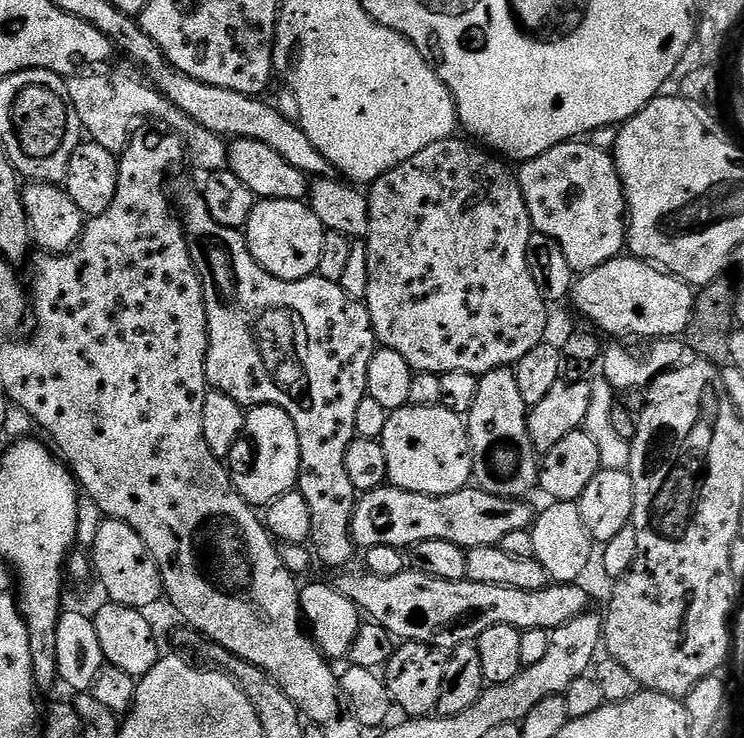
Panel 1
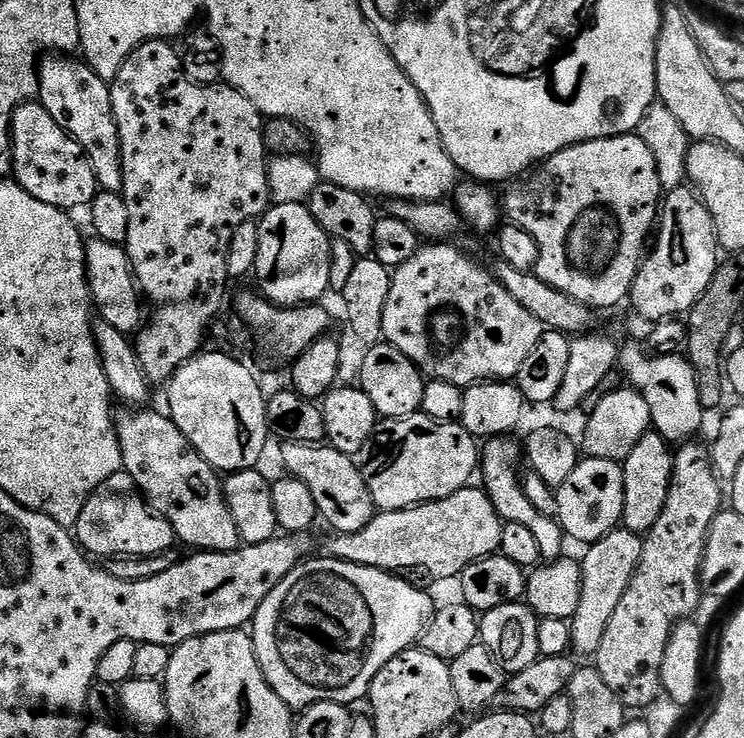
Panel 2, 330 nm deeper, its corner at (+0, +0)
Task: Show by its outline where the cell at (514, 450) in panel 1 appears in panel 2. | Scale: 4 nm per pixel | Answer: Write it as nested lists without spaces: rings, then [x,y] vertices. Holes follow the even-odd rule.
[[[511,435],[493,436],[485,443],[488,445],[483,445],[482,455],[478,461],[478,468],[482,476],[484,472],[482,487],[492,499],[492,505],[496,508],[501,521],[519,522],[521,526],[527,526],[534,533],[534,539],[538,542],[541,561],[559,560],[565,555],[566,537],[564,530],[561,528],[559,520],[542,514],[542,510],[534,510],[530,498],[526,498],[522,483],[522,471],[520,472],[520,464],[522,468],[522,461],[525,459],[526,452],[521,441],[519,444],[518,441],[512,439],[516,438]]]

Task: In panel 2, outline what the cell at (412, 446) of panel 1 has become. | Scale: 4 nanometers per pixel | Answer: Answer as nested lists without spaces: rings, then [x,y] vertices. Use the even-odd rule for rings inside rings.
[[[417,414],[377,423],[367,453],[368,461],[363,461],[362,471],[377,509],[397,512],[441,500],[469,487],[471,480],[468,479],[477,475],[481,455],[477,437],[470,435],[463,424],[443,424],[429,416]]]

